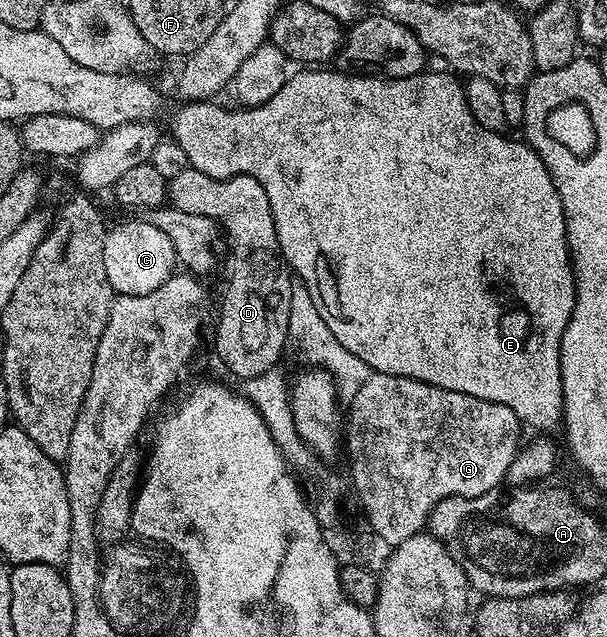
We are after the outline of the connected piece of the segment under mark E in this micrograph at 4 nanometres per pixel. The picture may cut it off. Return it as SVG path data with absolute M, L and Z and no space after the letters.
M305 67L300 71L302 73L295 74L294 72L289 75L279 91L271 96L271 99L253 108L237 107L234 113L228 113L225 109L213 109L209 113L209 107L211 107L209 101L185 101L181 103L181 106L174 111L173 122L169 125L170 131L173 132L174 143L172 142L172 144L176 146L181 156L190 166L205 172L211 177L220 178L225 174L241 174L243 176L253 176L259 181L260 186L266 191L268 202L271 205L271 215L274 216L278 246L286 265L295 274L296 280L301 281L307 287L307 291L311 295L311 303L315 303L315 311L319 311L323 323L327 323L327 327L331 327L331 335L335 335L335 339L339 339L339 343L343 343L343 347L347 347L347 351L351 351L351 355L359 355L359 359L363 359L363 363L367 363L370 371L419 379L423 383L431 383L435 387L443 387L447 391L459 391L463 395L471 395L475 399L487 399L491 403L503 403L507 407L511 407L511 411L515 411L515 415L520 419L522 426L529 428L530 425L533 429L539 429L535 431L540 431L542 434L552 434L552 429L556 425L558 428L565 416L563 379L561 378L561 340L563 339L563 331L567 331L571 311L577 302L577 281L573 277L573 259L569 256L569 240L565 234L563 203L559 199L559 191L555 191L555 183L551 179L543 159L539 159L537 152L524 140L512 141L511 138L504 137L506 135L504 132L483 128L471 115L469 104L463 92L462 82L460 80L457 82L456 79L458 80L458 78L452 72L432 73L432 71L426 71L403 79L395 79L394 77L382 77L380 75L343 73L333 67Z

